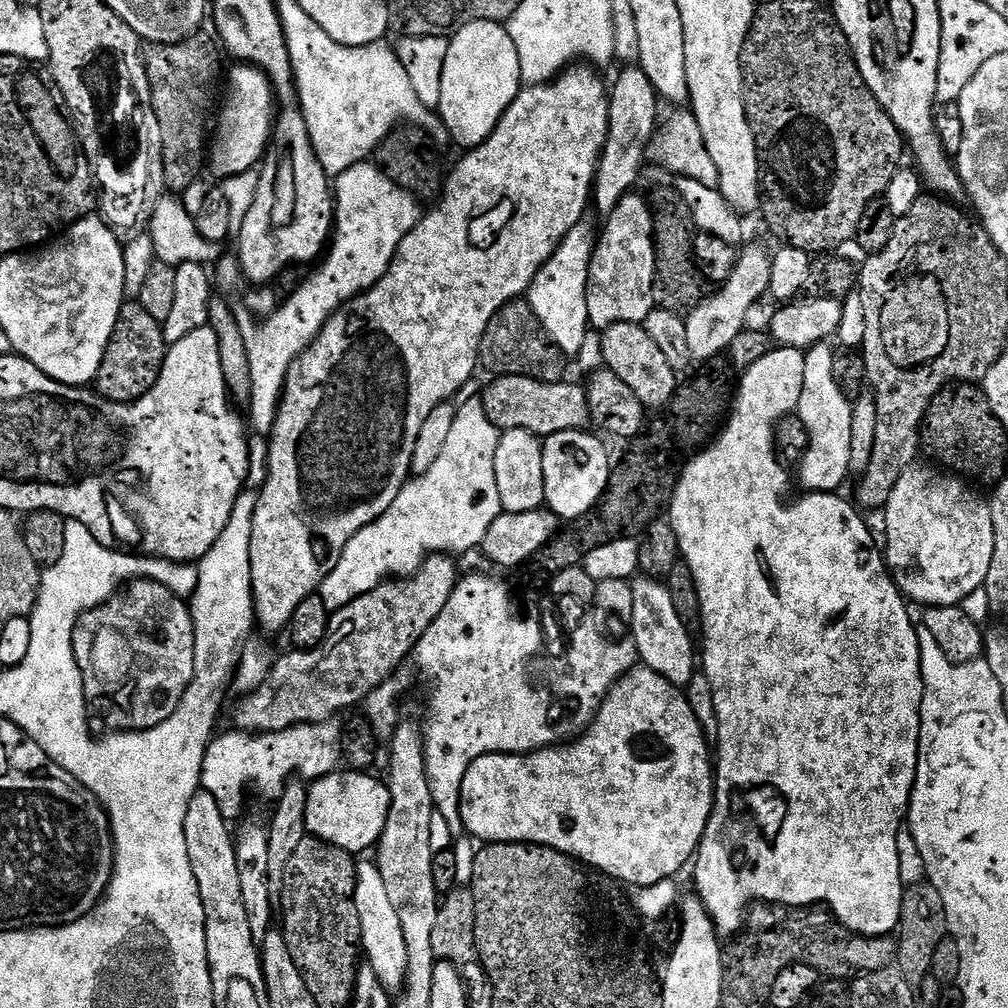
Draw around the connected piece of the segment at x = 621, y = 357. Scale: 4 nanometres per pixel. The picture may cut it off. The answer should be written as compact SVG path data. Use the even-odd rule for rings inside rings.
M618 322L603 329L602 335L604 361L609 370L618 374L618 378L622 378L622 382L626 382L626 386L630 386L634 394L638 394L645 409L667 409L668 403L678 391L678 385L676 385L678 373L671 368L669 359L662 354L662 349L656 341L650 338L643 324Z

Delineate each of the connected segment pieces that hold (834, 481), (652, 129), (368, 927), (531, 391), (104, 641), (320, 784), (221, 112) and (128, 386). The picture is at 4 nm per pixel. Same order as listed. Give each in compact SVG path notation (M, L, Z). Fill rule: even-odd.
M821 342L807 349L804 361L806 362L806 374L802 386L802 398L798 414L802 422L806 422L806 430L810 430L810 446L804 455L804 461L800 464L798 475L805 484L809 493L830 492L835 493L844 484L844 479L849 479L850 473L850 434L852 433L852 404L849 397L842 394L838 382L834 382L834 352L828 349L827 343Z
M633 64L619 74L615 84L613 82L609 104L608 140L597 165L592 199L602 216L607 216L617 208L618 202L629 195L640 176L644 160L648 158L649 145L658 128L660 97L647 74Z
M368 858L361 859L356 866L356 909L360 923L362 952L366 957L367 967L374 970L382 986L389 990L400 990L408 979L406 938L402 938L402 924L398 922L398 910L394 910L390 894L386 894L386 882L382 882L379 866L371 859L366 859Z
M496 376L482 396L484 409L497 428L530 430L541 438L559 432L587 429L592 415L585 385L568 383L551 384L545 380L536 380L533 376Z
M143 579L129 583L111 600L93 608L96 608L93 612L84 612L74 621L74 654L82 674L85 701L94 709L95 715L97 712L112 727L109 729L116 732L141 732L166 722L166 718L170 718L170 714L174 714L174 710L178 710L178 702L182 702L182 694L186 694L186 690L194 678L194 622L191 607L186 603L185 597L175 596L169 588L158 582Z
M337 770L313 781L308 788L305 831L328 844L334 844L353 856L371 851L380 841L389 818L389 788L372 774L360 770Z
M237 63L232 73L227 73L226 88L228 84L228 97L224 105L219 105L216 124L216 137L210 140L210 164L212 172L219 178L235 178L243 172L251 172L263 161L268 151L269 141L273 138L274 117L278 112L278 99L273 92L271 81L261 68L253 67L249 63Z
M125 302L120 307L114 334L106 346L102 366L94 381L95 391L115 404L132 404L158 382L170 345L164 339L163 323L146 312L138 302Z

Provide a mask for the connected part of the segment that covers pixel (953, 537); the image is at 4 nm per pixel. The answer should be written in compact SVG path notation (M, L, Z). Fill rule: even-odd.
M913 466L907 468L902 478L898 478L896 492L890 494L890 502L886 509L888 515L888 548L886 547L886 560L889 565L894 566L894 579L901 588L905 597L917 600L921 606L931 605L961 605L966 597L973 594L976 588L984 587L984 579L990 574L990 558L992 557L992 505L987 499L976 500L972 492L968 492L969 485L962 482L961 477L956 474L945 474L939 467L920 468Z

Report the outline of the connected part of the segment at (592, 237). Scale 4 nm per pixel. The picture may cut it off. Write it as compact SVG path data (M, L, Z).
M582 222L564 236L556 252L538 270L528 288L526 299L534 310L544 332L559 346L567 357L576 358L582 350L582 344L590 331L588 322L588 271L592 254L596 251L597 233L592 233L588 222Z

